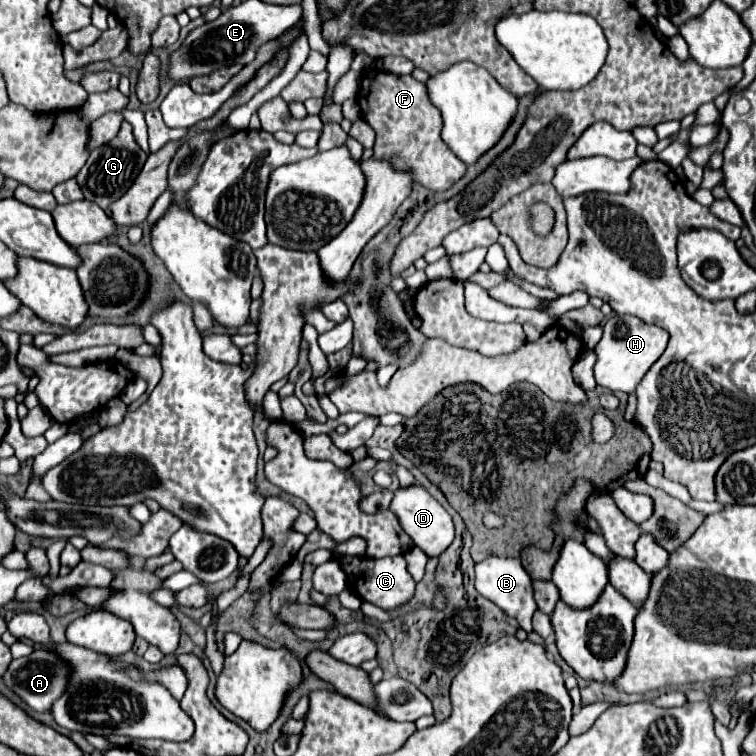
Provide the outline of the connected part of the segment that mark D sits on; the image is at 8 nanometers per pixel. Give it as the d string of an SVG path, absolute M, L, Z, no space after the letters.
M423 486L399 488L391 502L391 510L397 514L403 530L411 536L413 544L421 548L429 558L439 558L455 538L455 526L447 510L429 494Z

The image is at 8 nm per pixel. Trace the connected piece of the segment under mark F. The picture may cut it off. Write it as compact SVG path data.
M369 70L363 74L361 92L357 94L363 120L375 130L373 158L389 160L397 172L407 172L413 182L443 192L451 188L467 170L467 166L441 140L441 116L429 104L425 86L413 76L399 76L385 70Z

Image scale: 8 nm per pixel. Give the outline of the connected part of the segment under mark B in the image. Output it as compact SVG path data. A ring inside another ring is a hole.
M487 556L483 562L475 564L475 588L481 596L489 598L491 602L495 602L505 614L513 616L519 626L531 634L533 628L531 628L531 616L533 612L537 610L535 606L535 600L533 600L533 586L531 586L531 576L523 570L521 566L521 560L519 558L501 558L501 556Z

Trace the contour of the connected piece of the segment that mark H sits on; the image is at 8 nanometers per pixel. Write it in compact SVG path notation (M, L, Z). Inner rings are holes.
M611 316L603 326L603 338L595 346L597 364L595 364L595 380L599 386L605 386L613 392L635 392L637 384L649 372L649 368L659 360L665 352L669 334L659 326L645 324L637 316Z

